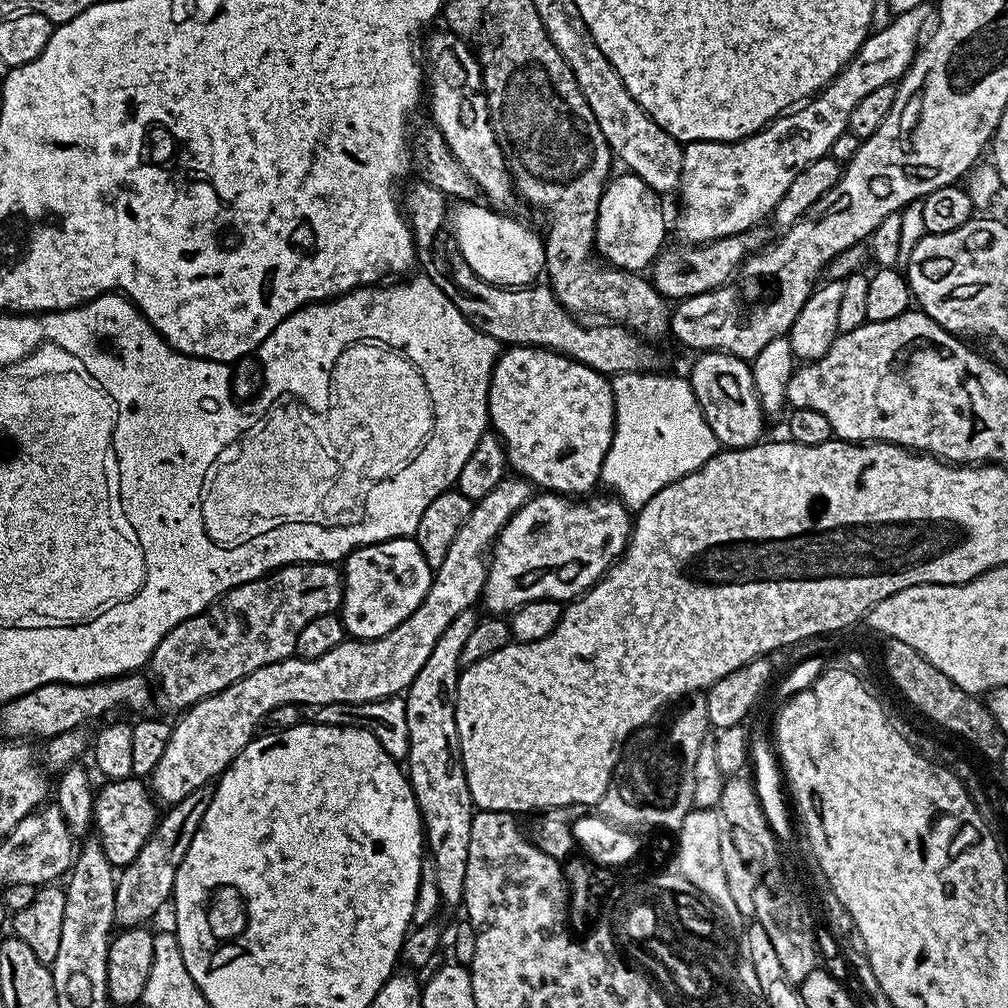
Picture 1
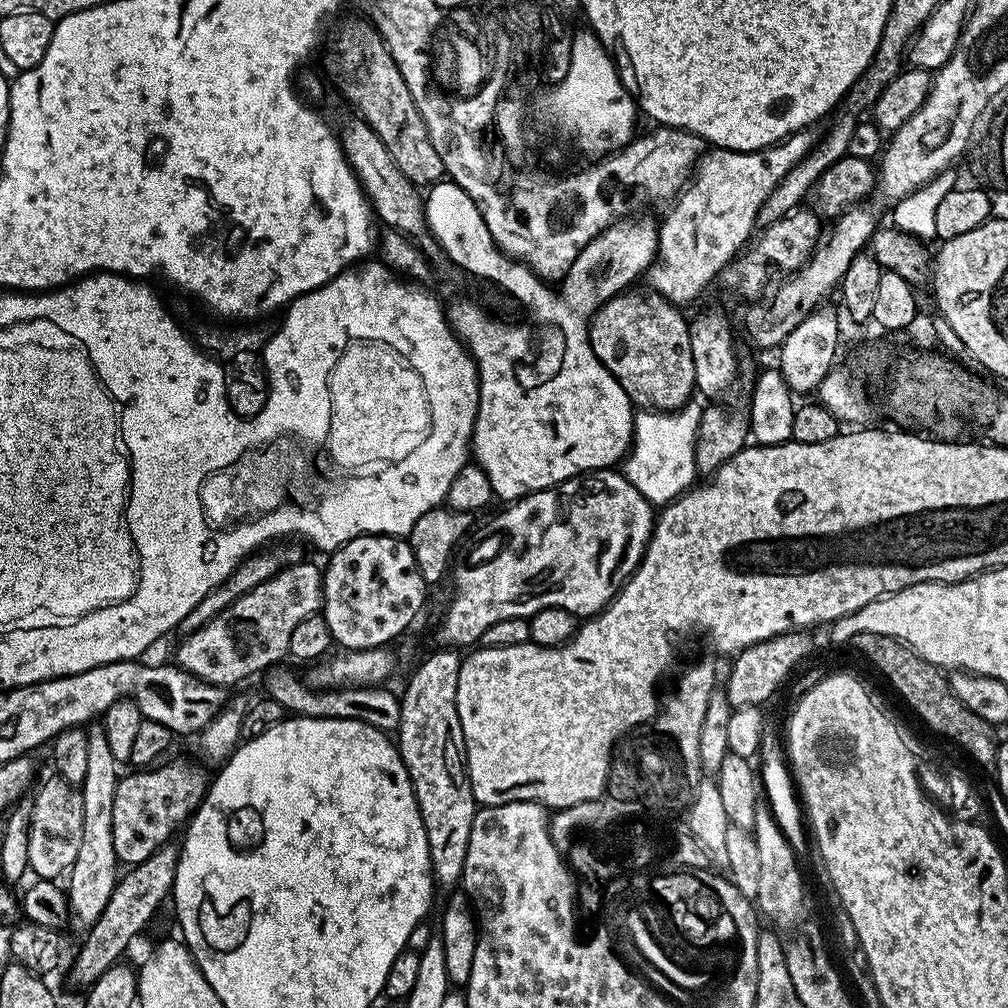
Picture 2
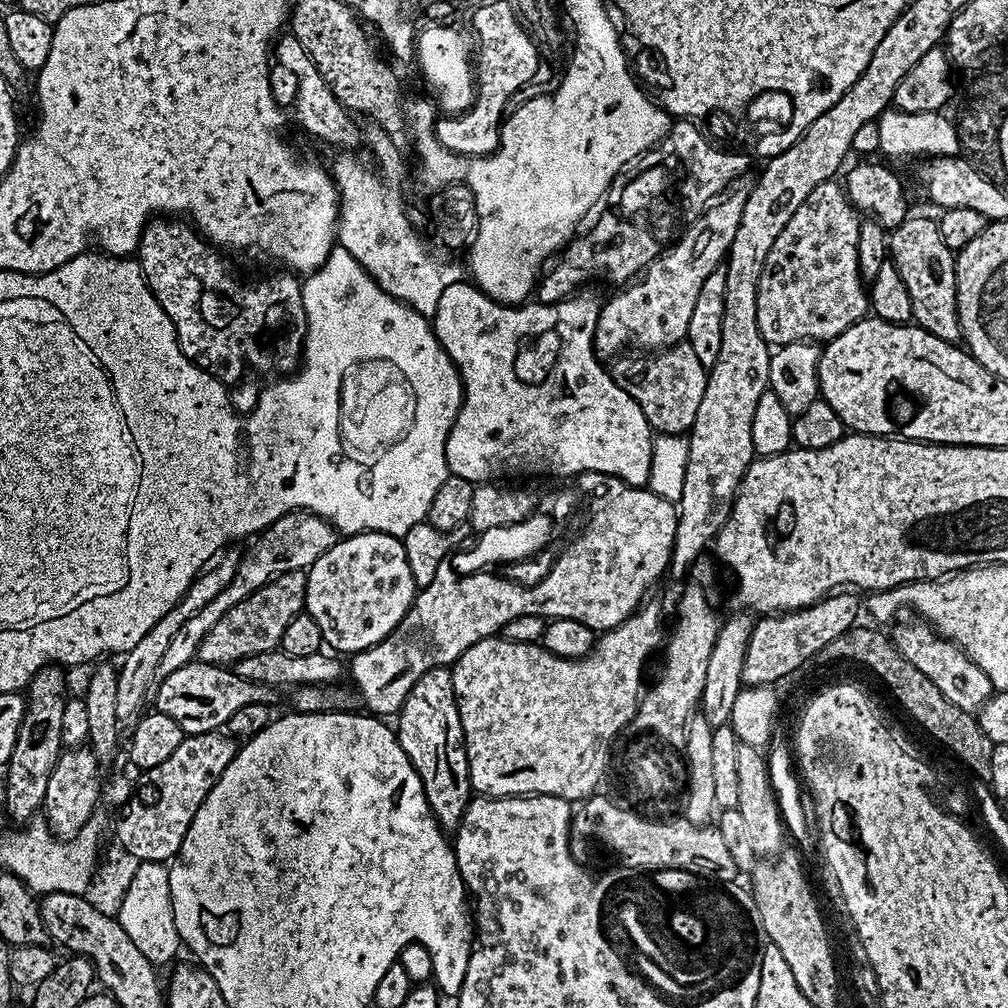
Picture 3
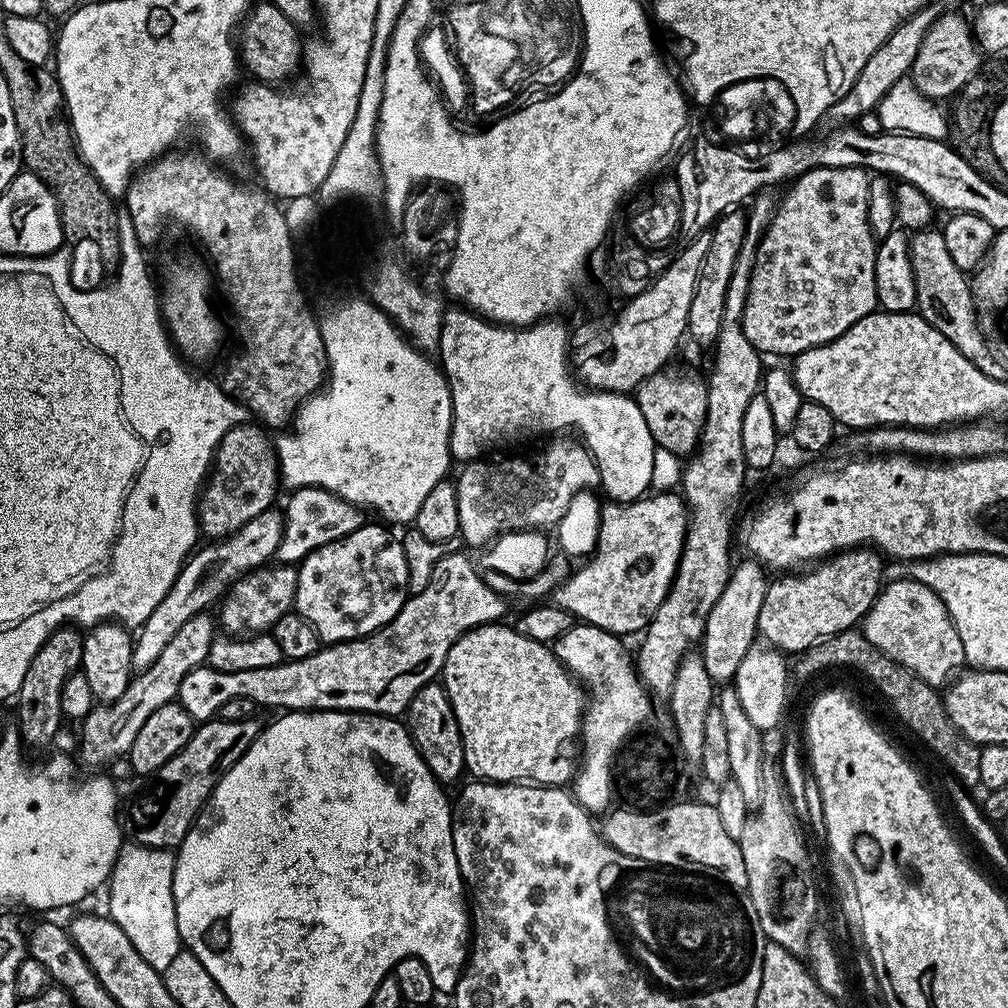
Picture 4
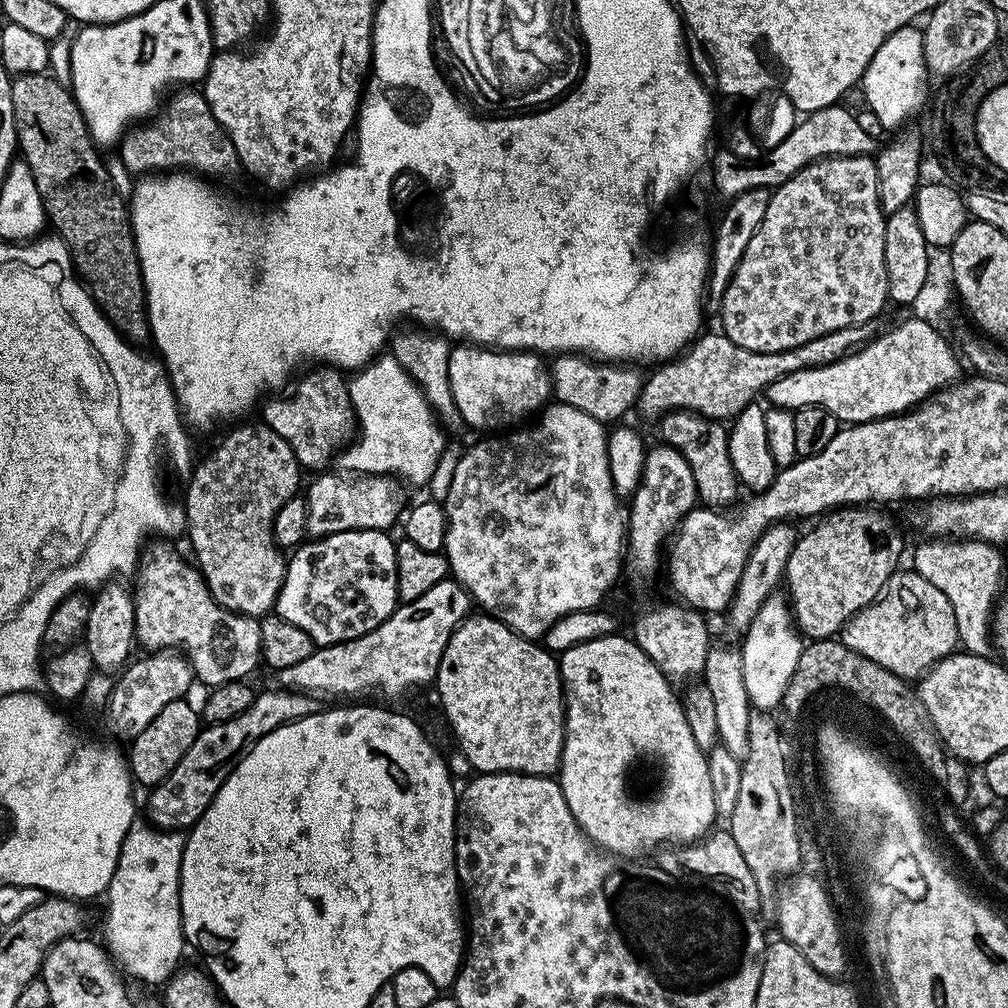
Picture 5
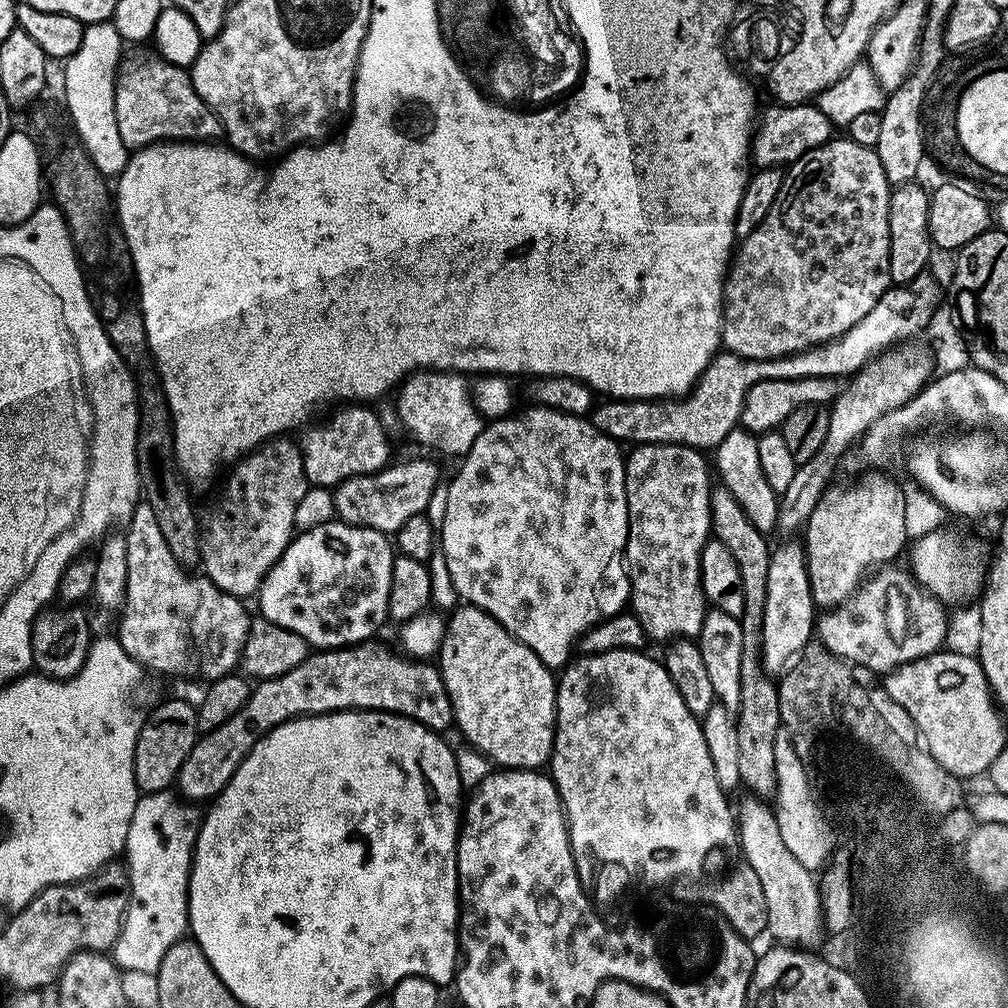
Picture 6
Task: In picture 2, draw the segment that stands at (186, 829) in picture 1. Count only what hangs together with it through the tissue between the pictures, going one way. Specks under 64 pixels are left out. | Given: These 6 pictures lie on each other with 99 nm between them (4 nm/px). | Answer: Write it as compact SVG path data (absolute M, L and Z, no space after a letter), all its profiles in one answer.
M175 843L162 845L146 862L131 865L128 872L116 881L116 889L110 894L110 902L106 902L106 910L87 929L84 945L72 964L72 976L83 986L90 986L102 974L117 963L116 960L132 944L132 939L147 926L160 903L169 899L172 883L176 877L176 867L180 861L180 849Z

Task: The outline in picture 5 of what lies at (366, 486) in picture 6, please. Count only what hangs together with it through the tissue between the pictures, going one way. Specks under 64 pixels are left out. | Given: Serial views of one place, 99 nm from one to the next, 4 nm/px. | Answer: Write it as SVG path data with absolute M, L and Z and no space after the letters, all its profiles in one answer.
M340 472L321 473L304 494L307 502L307 533L314 538L329 536L334 533L355 532L362 529L374 529L376 531L389 531L391 525L399 521L406 503L404 504L405 485L393 475L369 476L362 474L359 476L346 475Z

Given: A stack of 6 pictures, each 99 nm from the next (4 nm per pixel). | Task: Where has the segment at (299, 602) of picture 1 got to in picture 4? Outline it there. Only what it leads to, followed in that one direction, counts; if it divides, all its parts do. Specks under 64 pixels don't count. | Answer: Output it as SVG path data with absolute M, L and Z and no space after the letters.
M265 566L255 572L247 572L224 593L219 605L218 624L225 633L237 638L247 637L249 634L264 634L272 629L278 618L282 618L282 614L293 611L298 590L298 571L292 566L272 567Z

